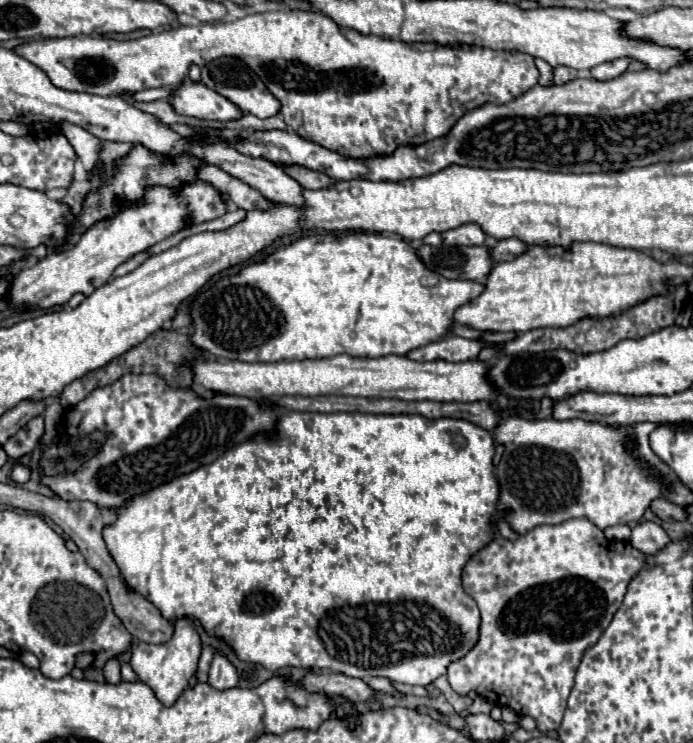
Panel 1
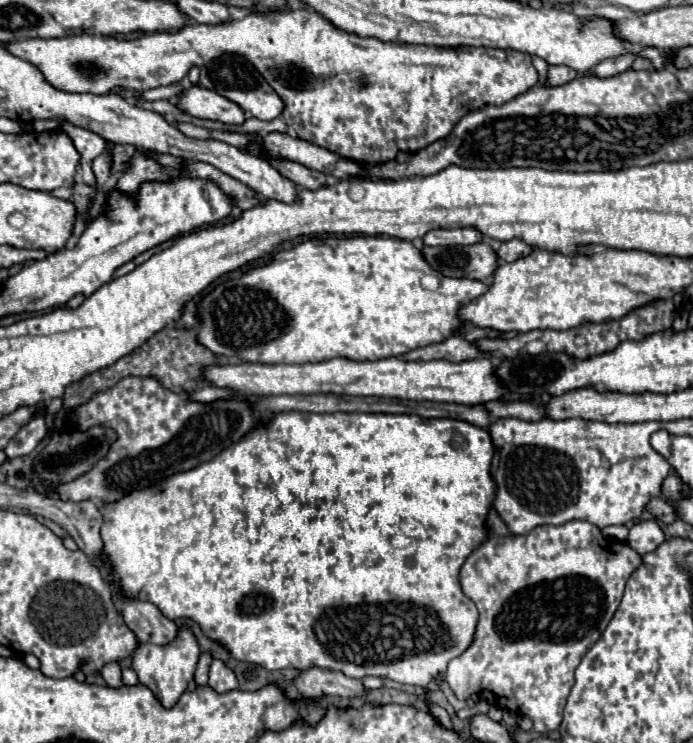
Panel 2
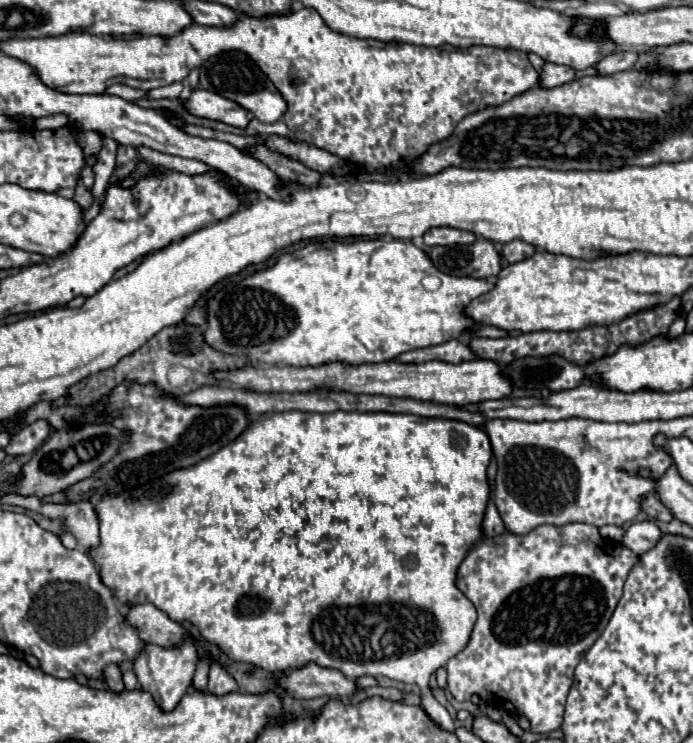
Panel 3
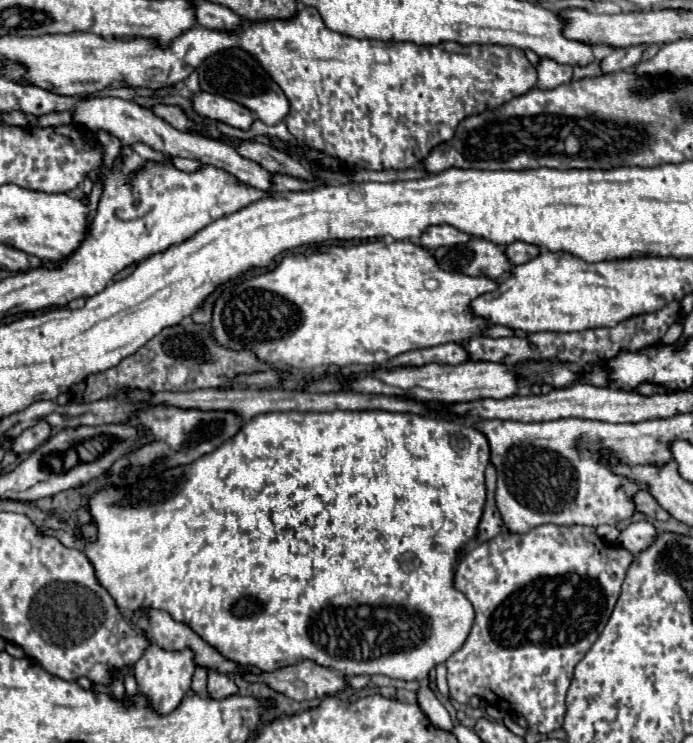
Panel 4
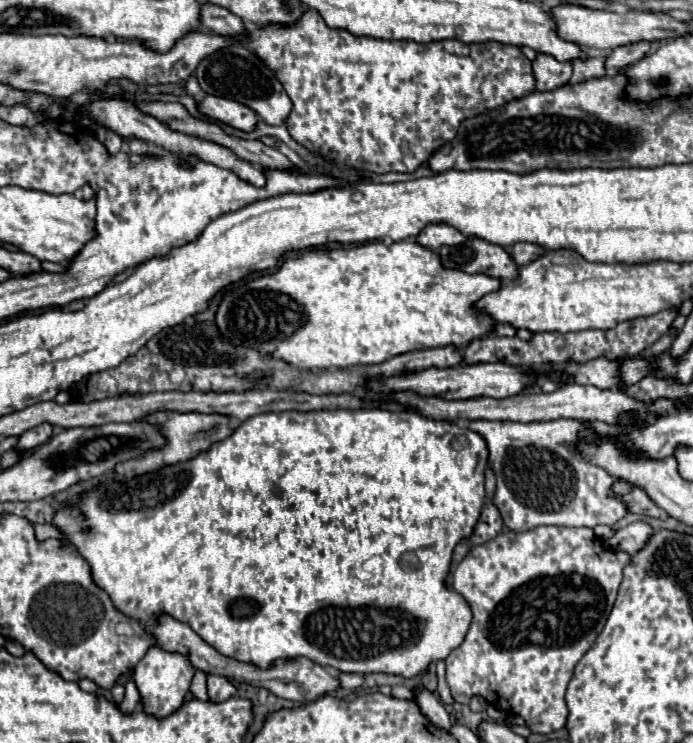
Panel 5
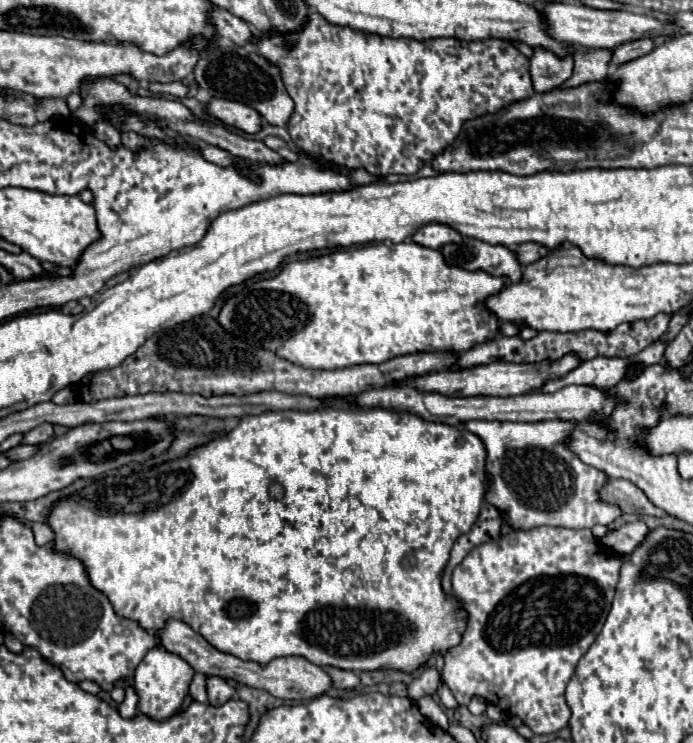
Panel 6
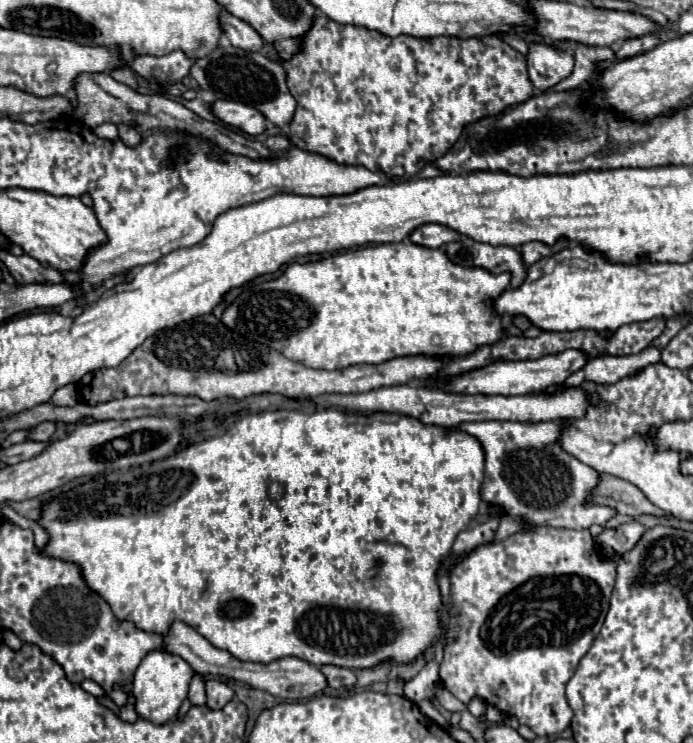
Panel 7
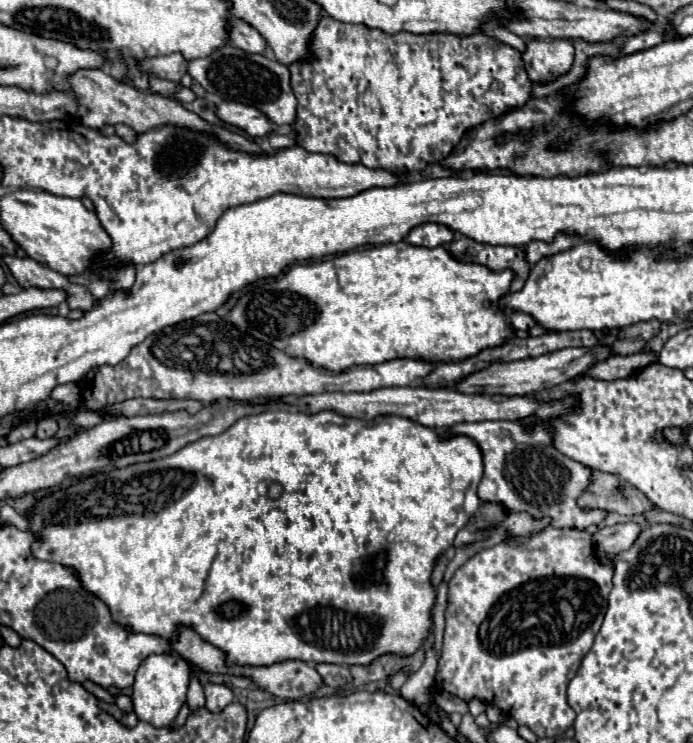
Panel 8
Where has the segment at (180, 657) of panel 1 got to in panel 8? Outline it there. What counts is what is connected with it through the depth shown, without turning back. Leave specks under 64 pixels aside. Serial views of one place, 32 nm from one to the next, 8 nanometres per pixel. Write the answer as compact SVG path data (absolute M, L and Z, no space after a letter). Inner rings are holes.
M150 654L138 668L136 680L132 686L132 708L138 716L138 720L150 722L152 726L168 726L174 722L176 714L180 712L180 706L186 700L188 682L192 678L192 668L174 654Z

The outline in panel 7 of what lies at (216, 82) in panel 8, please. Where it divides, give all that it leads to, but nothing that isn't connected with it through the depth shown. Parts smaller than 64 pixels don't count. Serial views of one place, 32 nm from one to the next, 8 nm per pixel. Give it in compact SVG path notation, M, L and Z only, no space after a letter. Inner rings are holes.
M226 38L204 58L198 58L192 66L192 78L200 84L202 90L214 94L222 100L236 100L248 106L256 106L256 110L274 126L286 126L292 120L296 100L290 96L286 88L284 68L264 56L262 52L248 52L232 46Z

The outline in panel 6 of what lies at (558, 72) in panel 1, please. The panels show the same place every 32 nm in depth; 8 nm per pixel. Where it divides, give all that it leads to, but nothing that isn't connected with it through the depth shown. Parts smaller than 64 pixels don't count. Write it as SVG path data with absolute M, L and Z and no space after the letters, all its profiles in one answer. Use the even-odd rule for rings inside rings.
M534 48L534 56L530 58L530 74L532 74L532 82L534 82L536 92L548 92L548 90L554 90L560 84L564 84L572 76L572 64L574 64L572 56L558 58L552 52L548 52L548 50Z

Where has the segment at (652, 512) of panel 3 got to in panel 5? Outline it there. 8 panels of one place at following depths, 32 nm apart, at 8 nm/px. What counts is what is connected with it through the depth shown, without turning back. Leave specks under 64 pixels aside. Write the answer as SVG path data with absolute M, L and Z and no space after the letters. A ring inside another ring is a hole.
M616 482L614 484L614 492L616 494L622 494L624 502L630 506L630 510L634 514L646 514L646 516L652 516L652 518L660 518L660 520L666 520L666 510L662 510L660 506L656 506L652 502L652 498L642 490L642 488L634 488L630 482Z

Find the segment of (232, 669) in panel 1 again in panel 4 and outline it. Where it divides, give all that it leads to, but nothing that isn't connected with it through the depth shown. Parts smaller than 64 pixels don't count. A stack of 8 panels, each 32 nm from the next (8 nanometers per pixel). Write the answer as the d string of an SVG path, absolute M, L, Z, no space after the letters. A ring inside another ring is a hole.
M216 670L208 672L208 694L212 698L226 698L236 692L238 692L238 686L226 674L216 672Z

